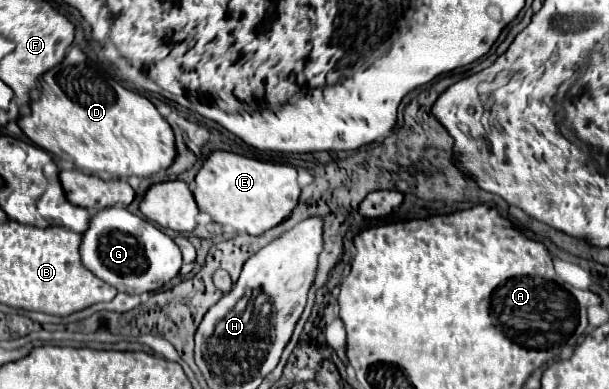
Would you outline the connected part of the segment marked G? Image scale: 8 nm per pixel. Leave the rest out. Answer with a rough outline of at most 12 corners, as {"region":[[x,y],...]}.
{"region":[[123,205],[91,217],[81,263],[127,295],[181,269],[171,237]]}

